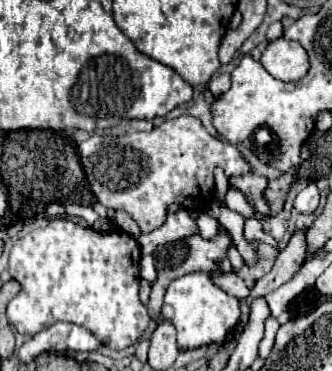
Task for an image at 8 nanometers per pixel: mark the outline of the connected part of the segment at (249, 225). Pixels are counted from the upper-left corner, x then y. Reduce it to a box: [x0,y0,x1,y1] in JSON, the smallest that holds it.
[244,218,278,248]

